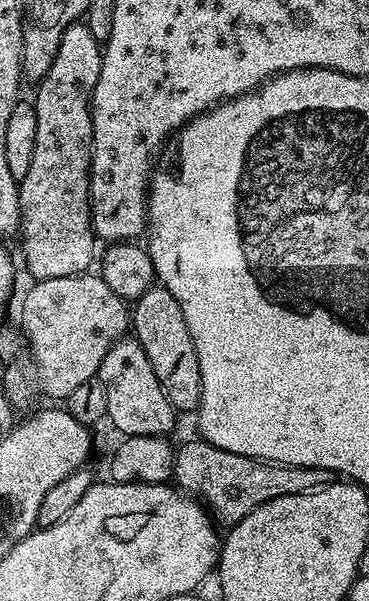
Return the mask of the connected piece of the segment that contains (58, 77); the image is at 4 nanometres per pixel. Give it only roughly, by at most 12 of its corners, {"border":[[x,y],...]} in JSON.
{"border":[[62,32],[35,87],[20,184],[24,266],[87,274],[92,97],[102,44]]}

